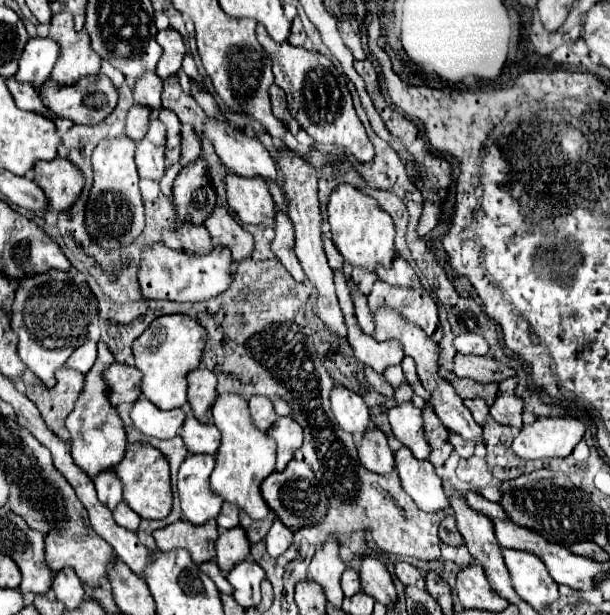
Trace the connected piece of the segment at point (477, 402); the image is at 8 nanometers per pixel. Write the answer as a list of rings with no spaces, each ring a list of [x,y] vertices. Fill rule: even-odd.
[[[465,399],[465,405],[467,405],[469,411],[473,413],[473,419],[475,419],[479,425],[483,425],[485,417],[489,415],[487,403],[483,403],[483,399]]]

